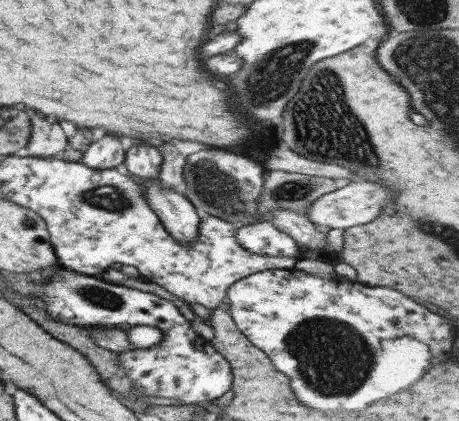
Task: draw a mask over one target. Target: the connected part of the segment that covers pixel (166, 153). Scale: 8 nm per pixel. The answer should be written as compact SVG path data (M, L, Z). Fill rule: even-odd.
M173 142L161 144L161 154L163 154L163 162L158 174L161 186L172 188L179 194L183 194L186 189L186 182L183 178L183 169L185 166L183 154L175 148Z

